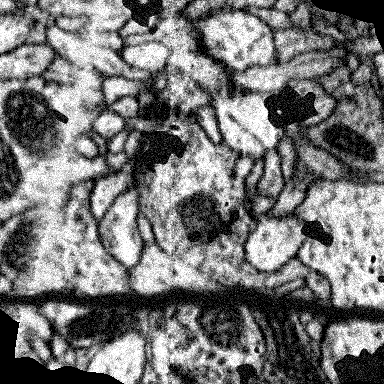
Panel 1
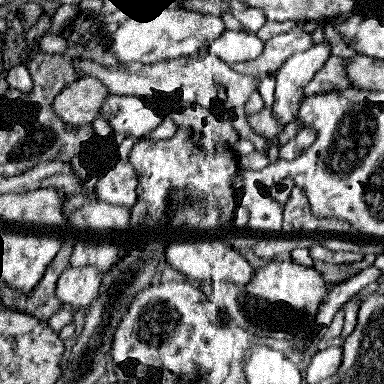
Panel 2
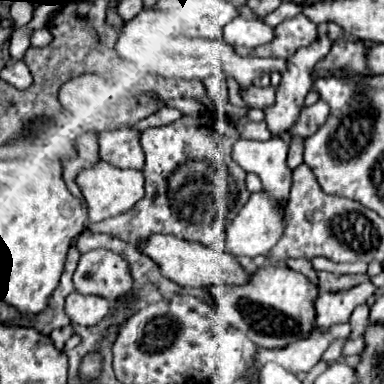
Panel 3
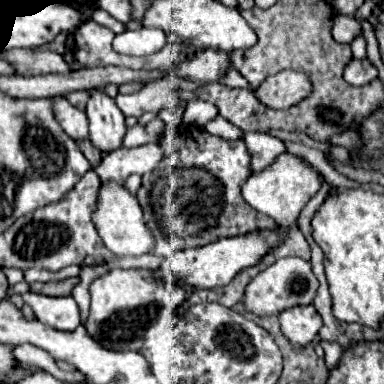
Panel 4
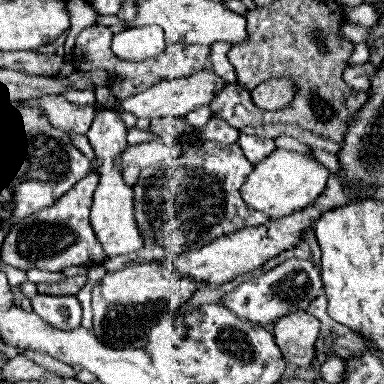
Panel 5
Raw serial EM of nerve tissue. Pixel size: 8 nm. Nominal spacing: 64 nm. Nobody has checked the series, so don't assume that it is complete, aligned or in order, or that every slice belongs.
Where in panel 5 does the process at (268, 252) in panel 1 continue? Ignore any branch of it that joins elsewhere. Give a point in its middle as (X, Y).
(286, 182)

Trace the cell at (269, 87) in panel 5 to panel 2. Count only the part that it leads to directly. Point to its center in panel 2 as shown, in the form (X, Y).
(80, 103)

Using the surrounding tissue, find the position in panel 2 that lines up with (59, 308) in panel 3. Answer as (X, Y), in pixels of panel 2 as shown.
(54, 296)

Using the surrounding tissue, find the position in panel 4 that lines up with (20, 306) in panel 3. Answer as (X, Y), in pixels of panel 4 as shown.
(370, 313)

